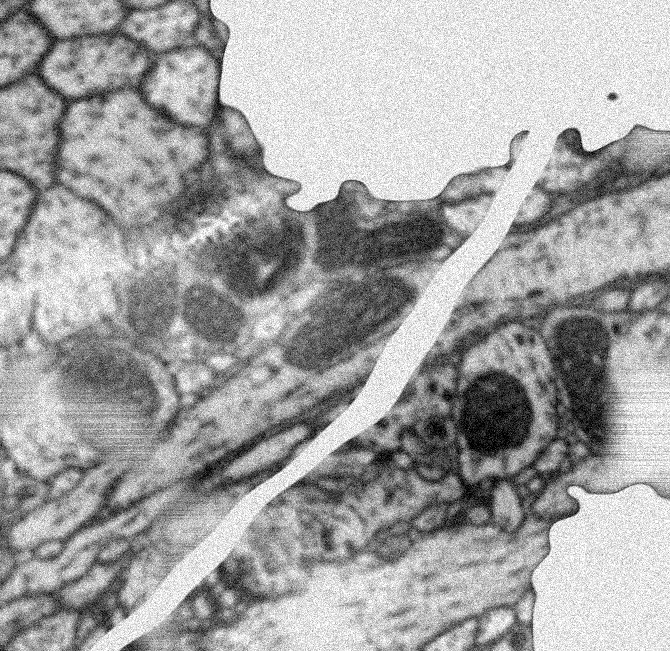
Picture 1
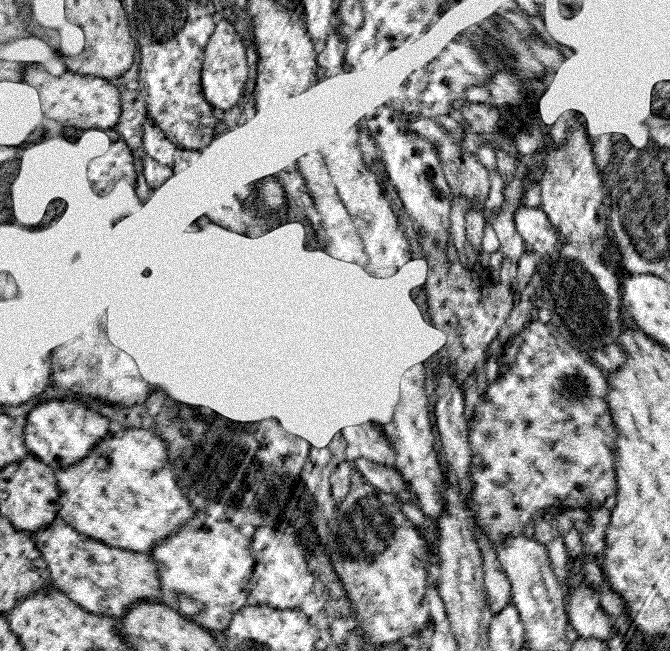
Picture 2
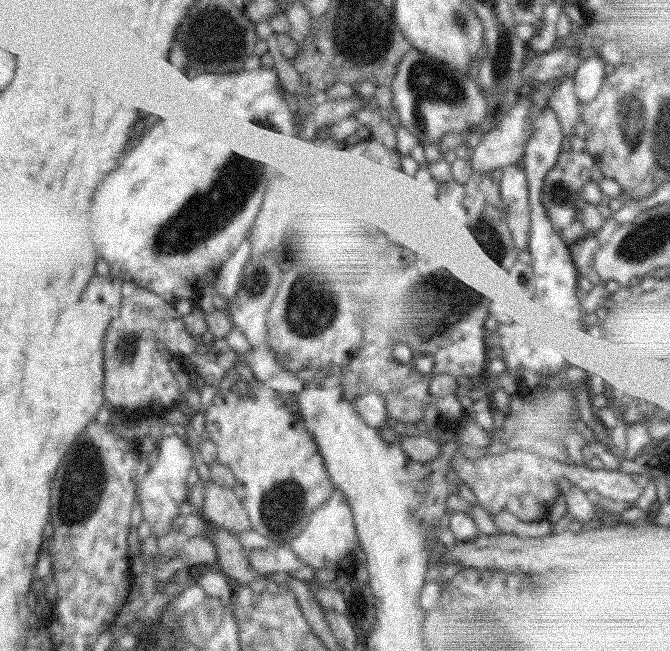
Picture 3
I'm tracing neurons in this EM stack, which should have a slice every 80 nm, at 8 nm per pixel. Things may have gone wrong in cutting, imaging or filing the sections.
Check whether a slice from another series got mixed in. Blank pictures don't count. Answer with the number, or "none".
3

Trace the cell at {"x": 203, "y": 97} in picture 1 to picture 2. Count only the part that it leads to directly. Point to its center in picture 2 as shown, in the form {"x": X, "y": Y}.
{"x": 59, "y": 433}

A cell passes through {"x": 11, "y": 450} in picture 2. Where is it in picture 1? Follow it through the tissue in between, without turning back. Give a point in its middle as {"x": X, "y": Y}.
{"x": 160, "y": 29}

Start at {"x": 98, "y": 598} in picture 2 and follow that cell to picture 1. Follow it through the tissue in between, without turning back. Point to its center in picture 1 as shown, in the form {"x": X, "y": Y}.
{"x": 20, "y": 131}

